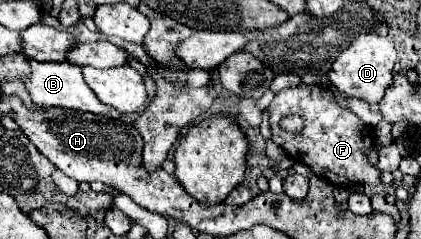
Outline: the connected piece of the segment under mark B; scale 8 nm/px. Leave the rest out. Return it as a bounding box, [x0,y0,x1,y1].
[23,60,121,118]

